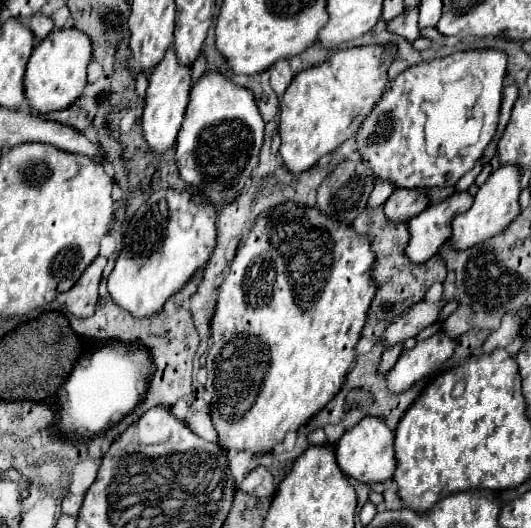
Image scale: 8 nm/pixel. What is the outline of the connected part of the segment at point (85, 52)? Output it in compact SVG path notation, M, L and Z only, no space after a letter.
M74 27L54 29L46 39L42 39L28 61L26 69L26 99L30 107L40 113L60 111L70 107L86 87L88 65L92 61L92 39Z

